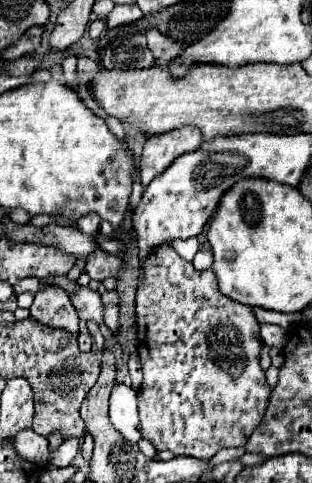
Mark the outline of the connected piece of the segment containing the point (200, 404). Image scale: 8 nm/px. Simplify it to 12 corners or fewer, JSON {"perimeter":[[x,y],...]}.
{"perimeter":[[171,245],[135,315],[143,437],[209,459],[267,411],[253,309]]}

